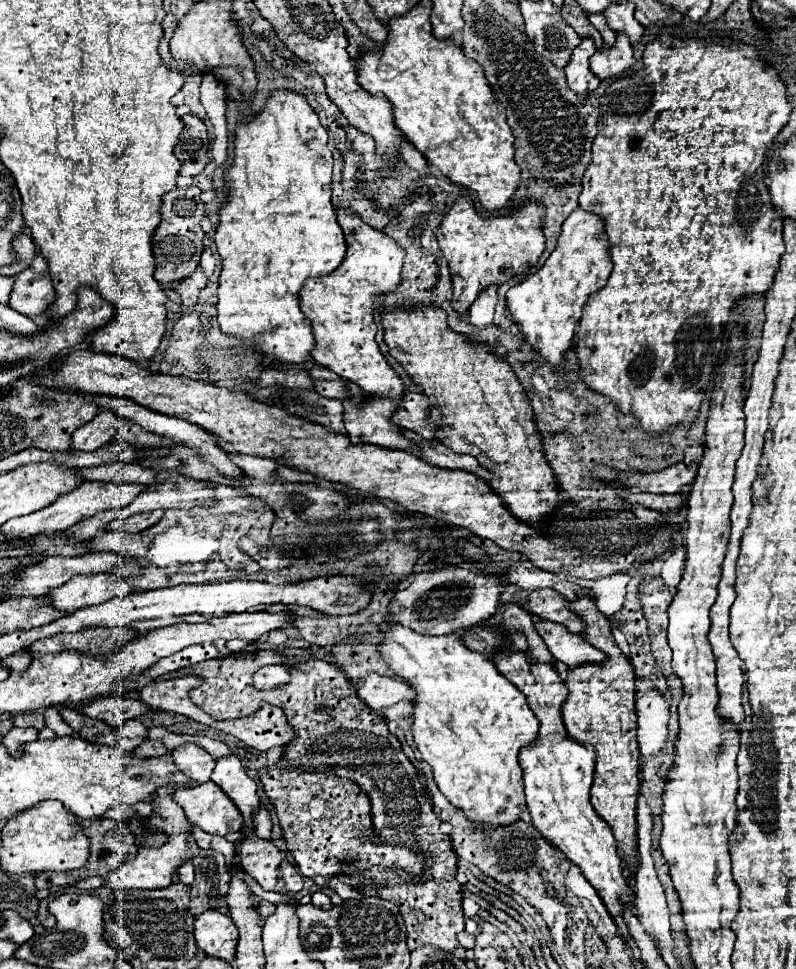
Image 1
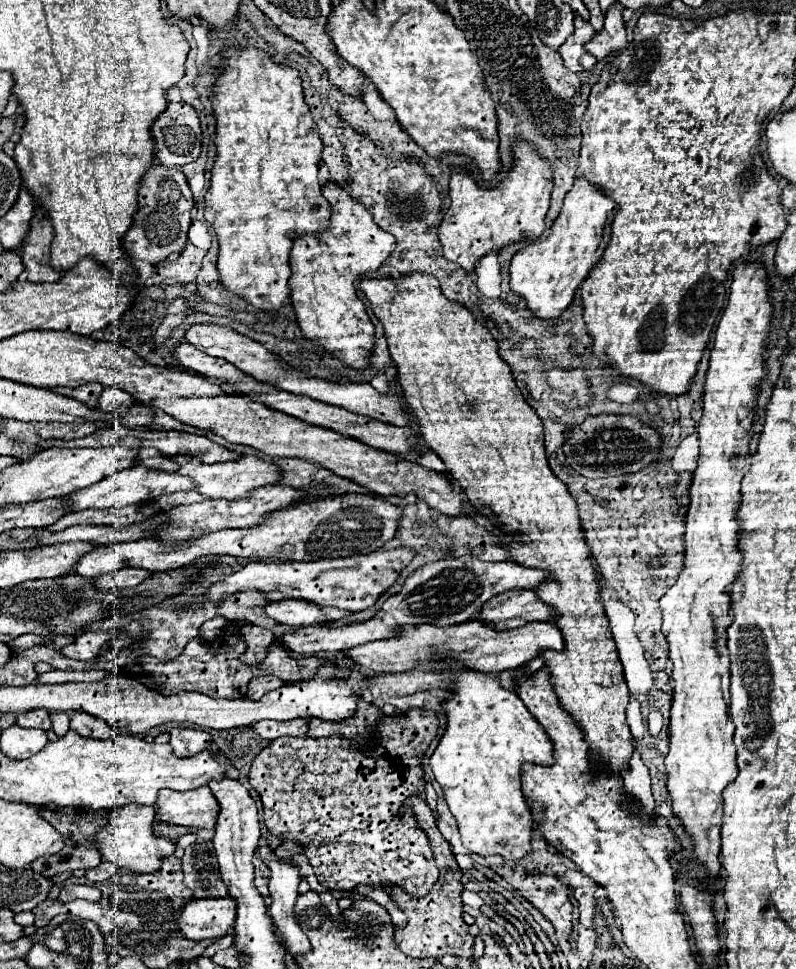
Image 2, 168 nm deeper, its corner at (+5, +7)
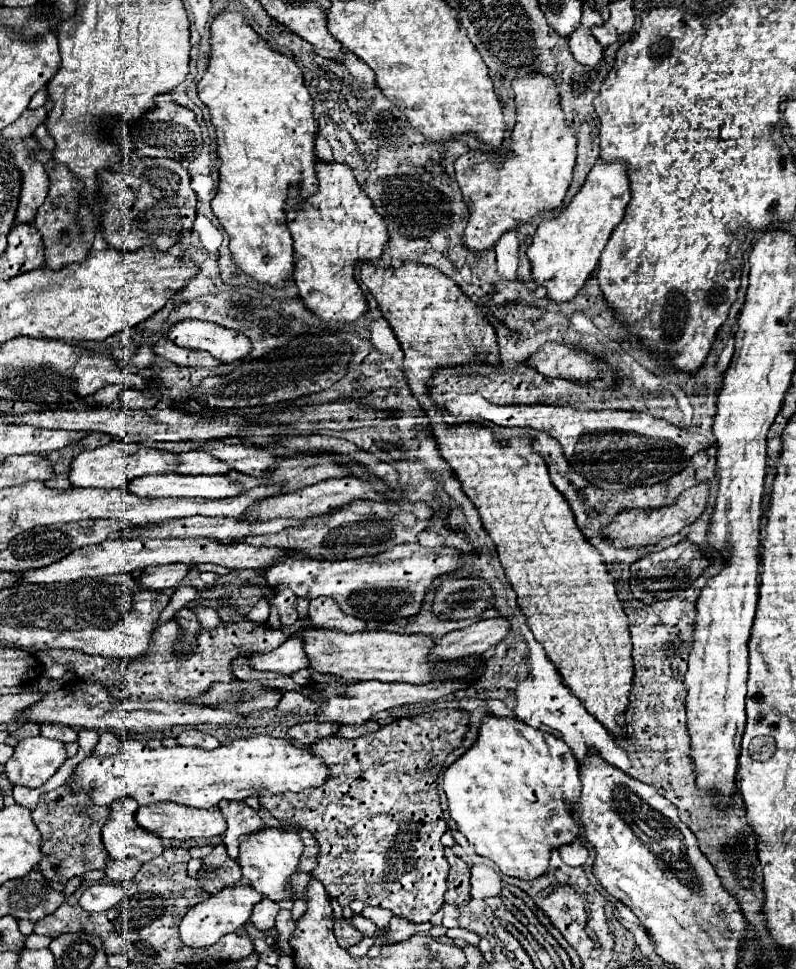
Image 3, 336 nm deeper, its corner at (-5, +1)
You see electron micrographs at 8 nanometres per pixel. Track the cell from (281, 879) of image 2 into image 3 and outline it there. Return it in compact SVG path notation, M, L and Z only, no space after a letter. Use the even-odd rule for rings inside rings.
M265 827L257 835L247 835L241 839L239 851L239 865L243 869L243 877L251 881L251 887L265 897L275 901L295 899L295 889L291 885L291 875L297 873L299 859L303 853L301 837L295 829L279 829L279 827Z

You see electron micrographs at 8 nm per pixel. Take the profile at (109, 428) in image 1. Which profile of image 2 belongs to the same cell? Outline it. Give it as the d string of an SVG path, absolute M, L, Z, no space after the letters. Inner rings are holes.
M105 387L103 393L101 393L101 399L99 399L99 407L103 407L103 411L111 411L113 407L119 407L123 403L133 403L135 399L125 393L125 391L119 391L119 389L113 389L113 387Z

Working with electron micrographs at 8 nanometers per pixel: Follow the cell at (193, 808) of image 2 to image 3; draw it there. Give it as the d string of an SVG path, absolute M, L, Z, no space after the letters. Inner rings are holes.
M157 803L139 807L137 823L149 831L157 831L163 839L191 839L191 837L217 837L225 831L225 819L219 807L193 809L173 803Z

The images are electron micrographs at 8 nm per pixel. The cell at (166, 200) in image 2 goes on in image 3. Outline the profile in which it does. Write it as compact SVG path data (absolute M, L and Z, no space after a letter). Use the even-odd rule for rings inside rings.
M129 159L125 165L115 165L99 173L99 191L107 197L101 213L103 237L109 245L123 251L137 251L145 245L153 245L157 251L169 251L183 239L183 233L193 227L197 197L191 189L191 177L187 169L173 159Z

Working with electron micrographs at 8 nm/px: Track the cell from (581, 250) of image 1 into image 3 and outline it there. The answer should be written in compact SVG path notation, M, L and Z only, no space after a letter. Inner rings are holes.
M597 161L573 201L555 219L547 219L537 227L533 243L527 249L527 257L531 261L533 281L547 289L547 297L551 301L571 301L585 285L595 271L613 229L621 223L629 199L631 193L625 165Z

